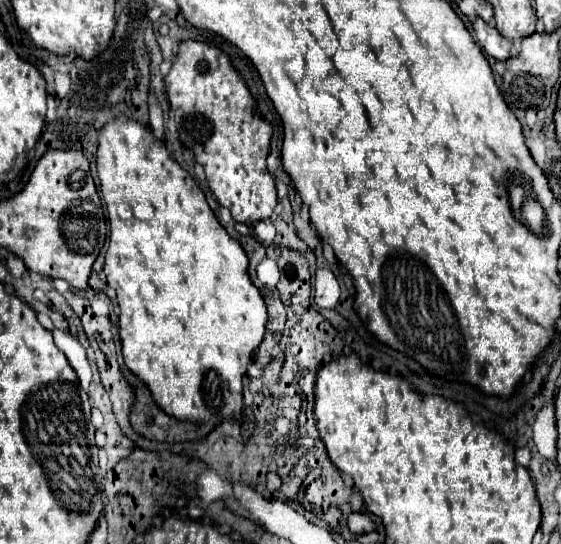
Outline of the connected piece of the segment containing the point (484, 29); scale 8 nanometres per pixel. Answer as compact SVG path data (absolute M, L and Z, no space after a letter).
M476 18L474 24L472 24L472 28L474 28L474 32L476 32L476 40L478 40L480 48L482 48L488 56L492 56L492 58L496 58L496 60L506 60L506 58L512 58L512 56L518 54L514 42L508 40L508 38L504 38L504 36L494 28L494 24L484 22L482 18Z

